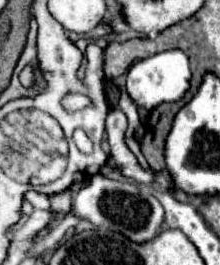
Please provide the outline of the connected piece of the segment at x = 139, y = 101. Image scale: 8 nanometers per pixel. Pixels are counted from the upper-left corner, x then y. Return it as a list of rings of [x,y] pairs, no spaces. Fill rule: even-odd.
[[[163,51],[147,59],[135,61],[127,71],[127,91],[129,97],[135,101],[135,105],[141,105],[145,109],[155,109],[161,103],[173,103],[183,97],[183,93],[189,89],[191,81],[191,69],[189,59],[183,51]]]

